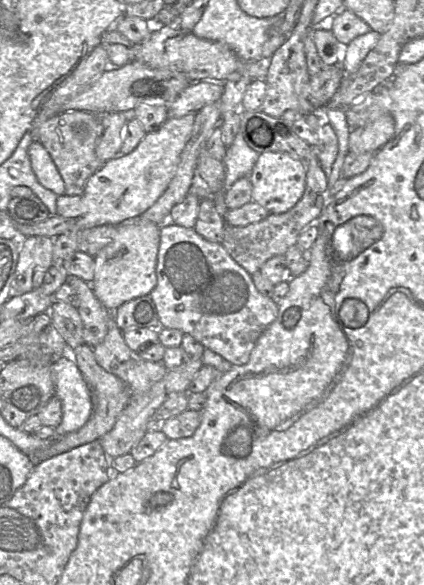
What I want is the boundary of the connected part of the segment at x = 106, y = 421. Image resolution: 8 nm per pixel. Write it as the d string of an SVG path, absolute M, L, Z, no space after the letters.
M80 345L70 351L72 358L79 368L82 376L88 385L92 395L92 413L88 421L78 430L59 436L54 435L48 447L42 448L31 456L34 463L40 463L43 460L56 456L71 450L77 446L90 443L100 439L104 434L110 431L118 416L127 406L131 398L131 390L120 378L104 370L95 360L94 350L88 345Z

